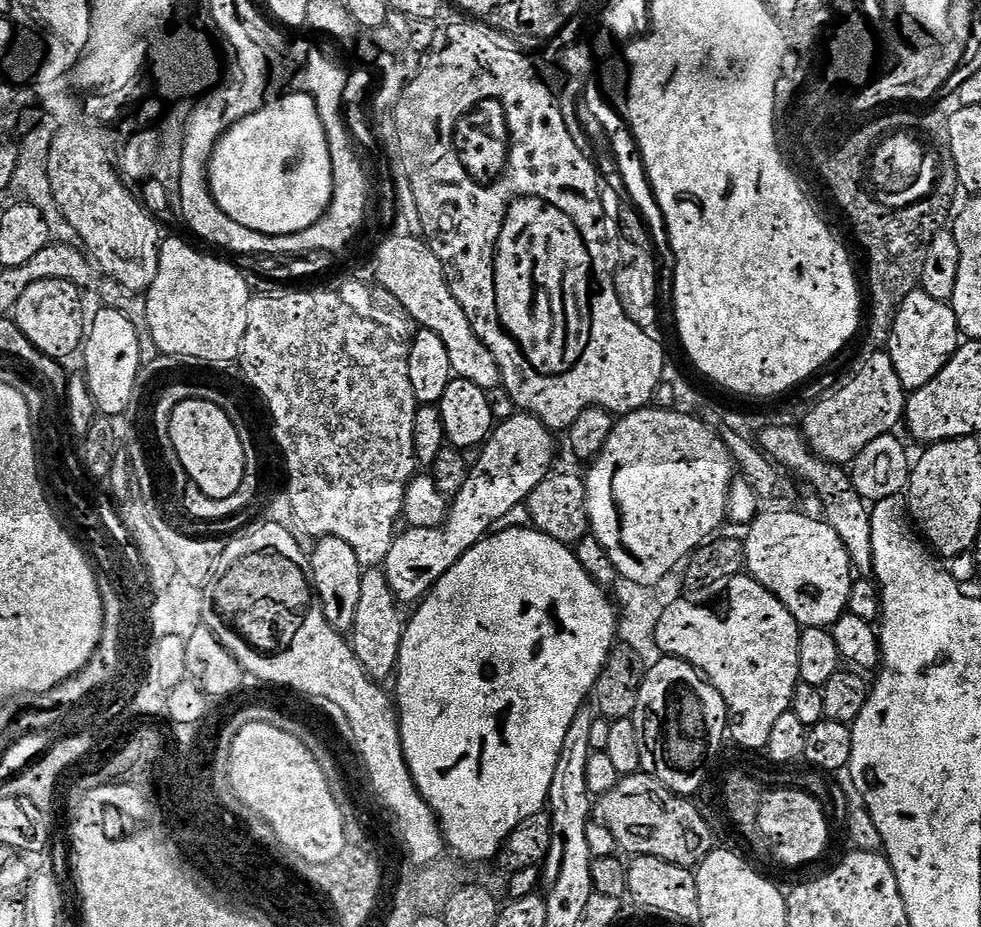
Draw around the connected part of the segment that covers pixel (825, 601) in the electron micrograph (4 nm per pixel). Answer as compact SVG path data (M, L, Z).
M768 512L757 515L747 529L744 540L746 572L757 580L766 590L770 590L790 610L801 629L831 629L838 618L849 611L848 599L854 581L854 565L848 554L848 547L838 538L836 531L823 519L803 516L800 512Z

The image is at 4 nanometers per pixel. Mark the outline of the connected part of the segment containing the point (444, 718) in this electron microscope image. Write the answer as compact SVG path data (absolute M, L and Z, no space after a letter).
M531 526L500 531L493 531L479 540L434 585L432 591L415 609L417 612L413 614L412 620L410 616L404 629L404 637L400 643L400 663L394 676L394 696L398 701L404 757L425 805L436 813L447 847L452 847L461 861L495 861L507 836L522 822L526 822L526 818L545 811L566 732L580 708L589 703L599 676L607 664L608 656L618 640L617 605L610 599L609 593L579 564L575 551L569 545L550 538L545 532L537 532Z

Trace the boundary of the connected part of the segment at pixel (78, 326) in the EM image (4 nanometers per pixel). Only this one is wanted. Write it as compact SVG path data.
M43 280L34 282L18 298L14 309L14 319L16 324L50 358L61 362L67 361L67 356L72 356L81 351L82 345L86 339L86 316L84 320L84 304L80 301L82 296L81 289L71 284L69 280Z

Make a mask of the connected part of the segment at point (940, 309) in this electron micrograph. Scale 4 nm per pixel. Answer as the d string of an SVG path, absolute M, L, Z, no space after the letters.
M915 290L907 294L900 306L886 351L888 357L894 362L894 370L898 370L898 378L904 389L915 390L926 386L926 382L933 380L944 369L961 343L962 333L956 321L956 311L952 309L951 303L930 298L930 294L926 294L923 290Z

